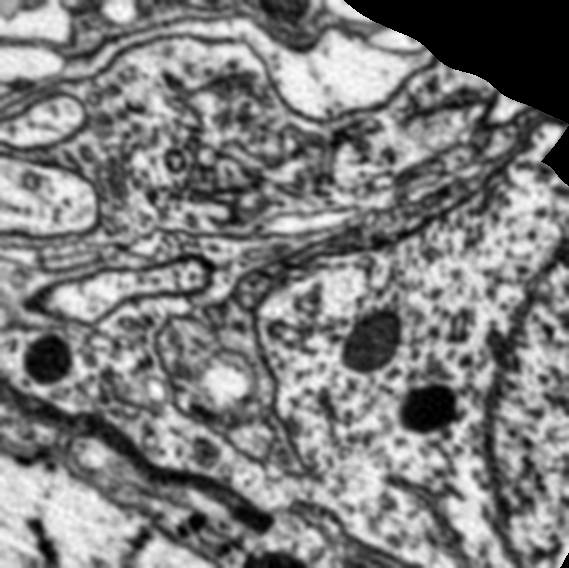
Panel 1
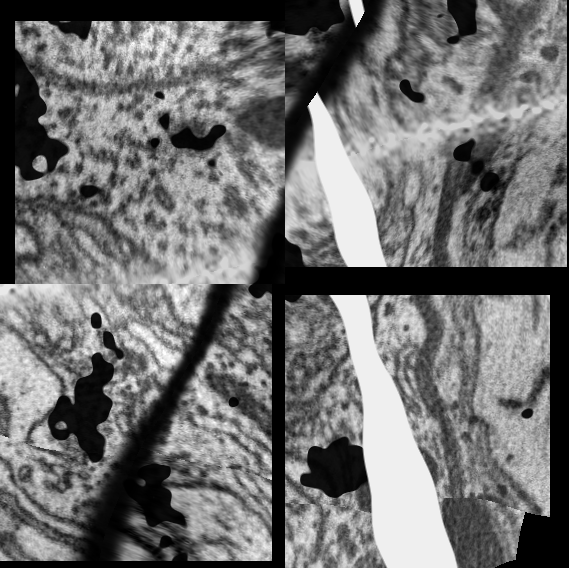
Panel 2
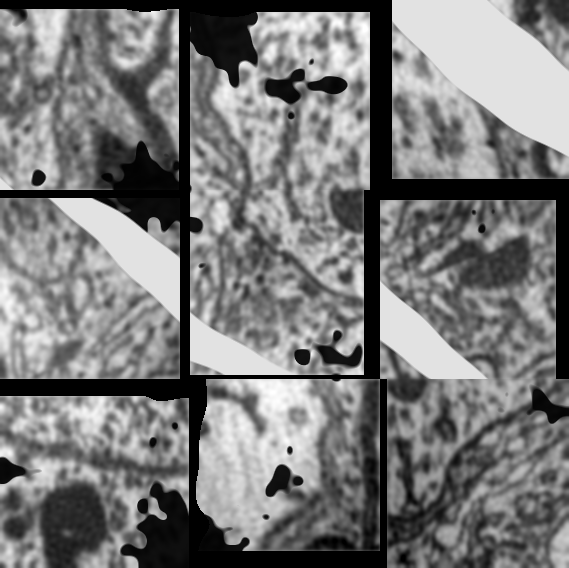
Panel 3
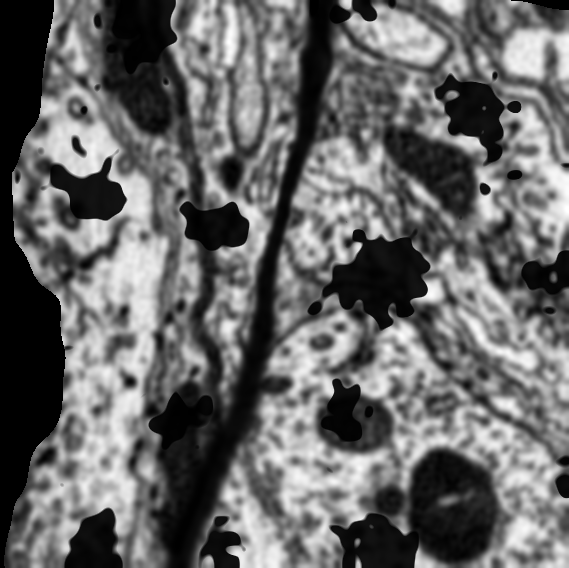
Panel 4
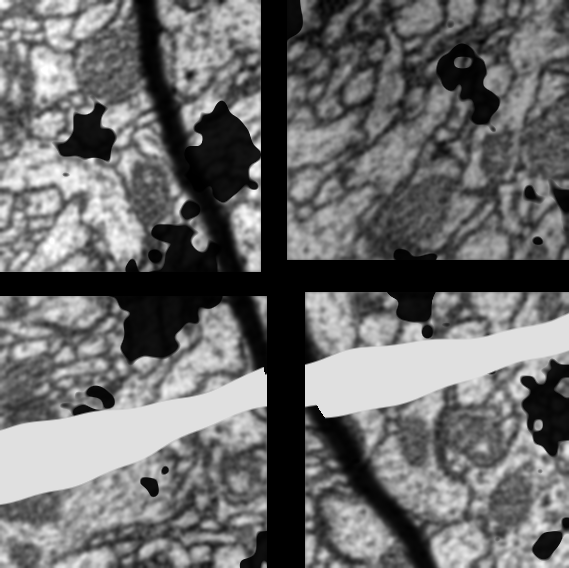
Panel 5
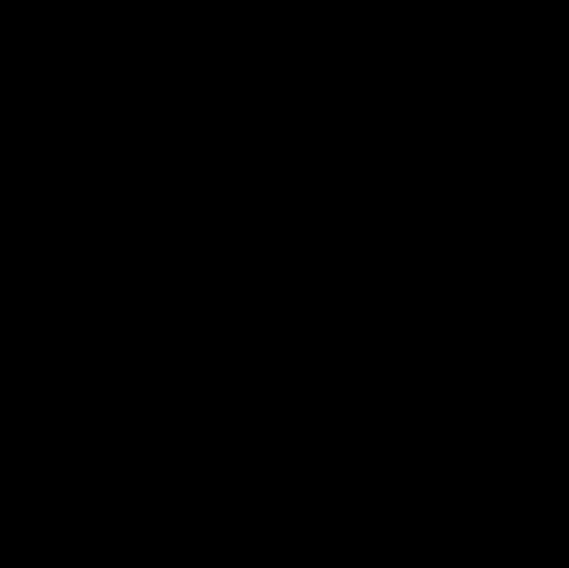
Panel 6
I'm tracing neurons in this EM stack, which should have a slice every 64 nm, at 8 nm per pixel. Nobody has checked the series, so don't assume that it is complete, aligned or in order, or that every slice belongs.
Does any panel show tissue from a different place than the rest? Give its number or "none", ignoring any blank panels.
5

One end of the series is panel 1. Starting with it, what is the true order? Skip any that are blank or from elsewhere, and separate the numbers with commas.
1, 2, 3, 4

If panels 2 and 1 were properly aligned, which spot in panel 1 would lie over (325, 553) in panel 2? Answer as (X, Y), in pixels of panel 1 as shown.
(10, 302)

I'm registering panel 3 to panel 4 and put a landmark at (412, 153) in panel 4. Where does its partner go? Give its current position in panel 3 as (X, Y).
(475, 276)

